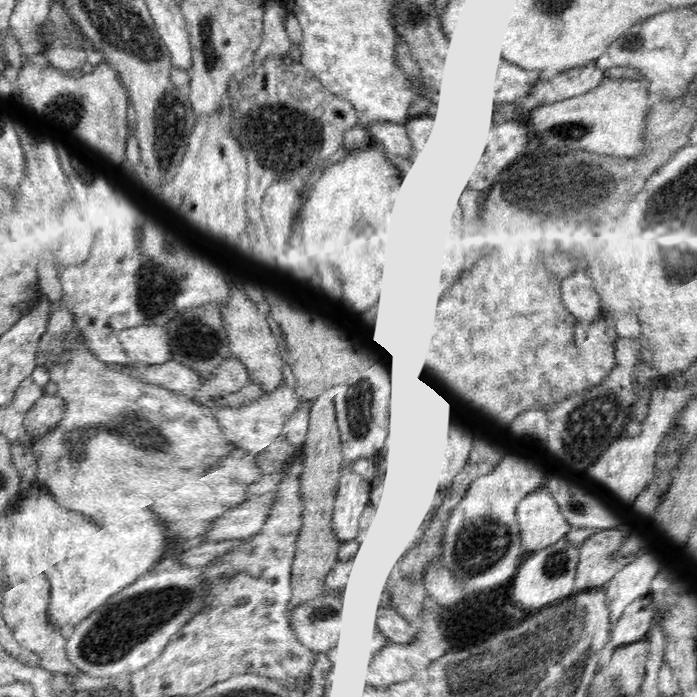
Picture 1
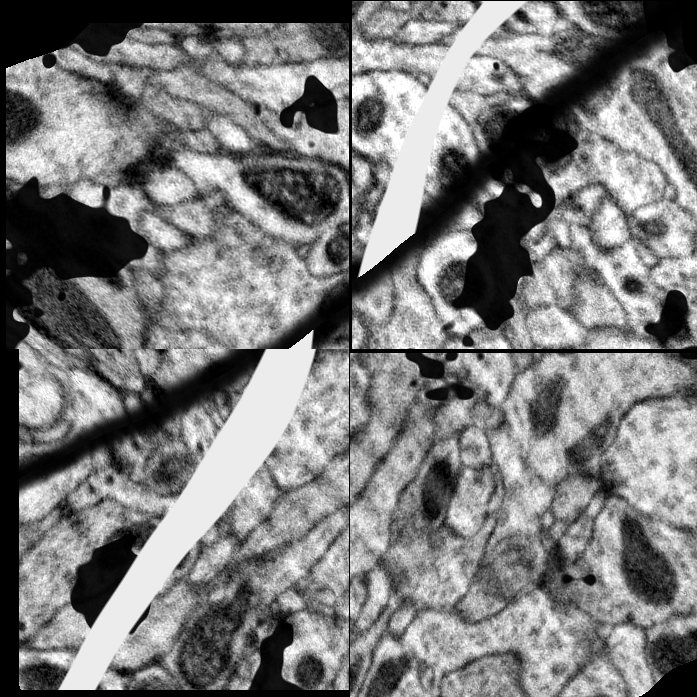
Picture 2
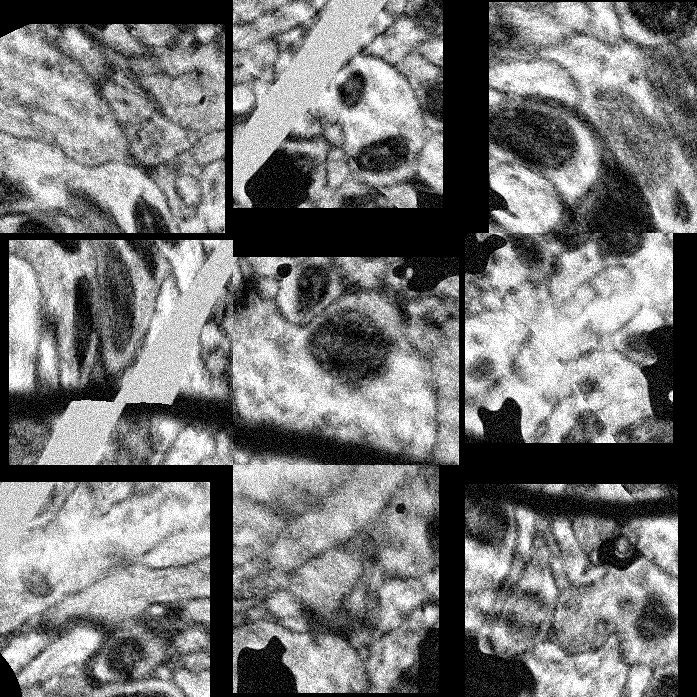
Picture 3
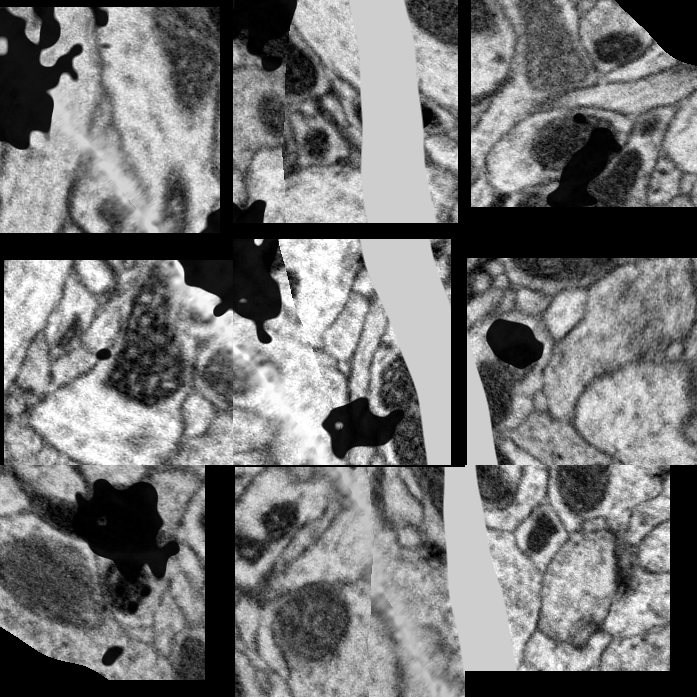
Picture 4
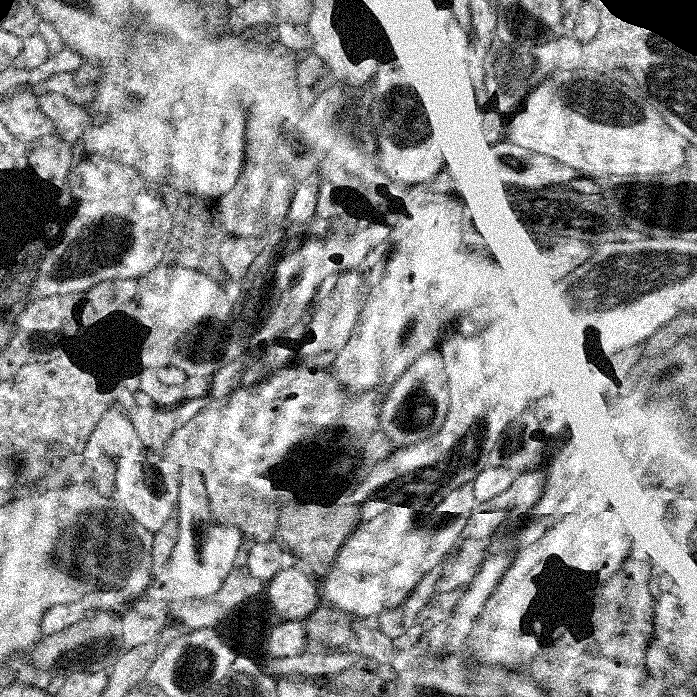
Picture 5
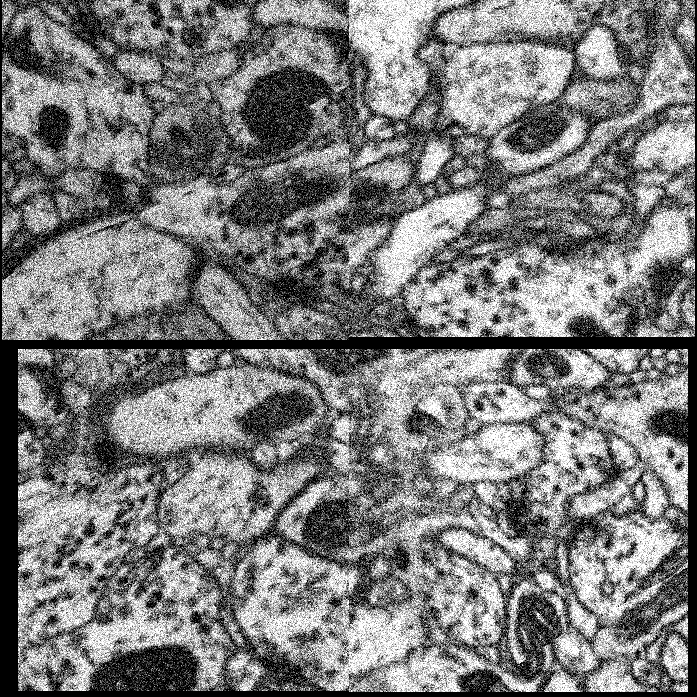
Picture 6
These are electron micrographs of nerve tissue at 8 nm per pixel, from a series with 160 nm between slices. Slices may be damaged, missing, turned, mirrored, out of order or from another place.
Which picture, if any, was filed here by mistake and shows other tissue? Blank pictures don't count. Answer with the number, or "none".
6

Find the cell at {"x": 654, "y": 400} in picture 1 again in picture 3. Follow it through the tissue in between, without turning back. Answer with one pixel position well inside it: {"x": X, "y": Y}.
{"x": 377, "y": 110}

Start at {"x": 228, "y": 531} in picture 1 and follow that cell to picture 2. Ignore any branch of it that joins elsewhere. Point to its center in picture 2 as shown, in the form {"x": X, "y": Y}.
{"x": 552, "y": 326}

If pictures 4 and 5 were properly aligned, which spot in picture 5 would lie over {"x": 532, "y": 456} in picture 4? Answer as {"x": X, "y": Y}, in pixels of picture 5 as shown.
{"x": 205, "y": 283}

